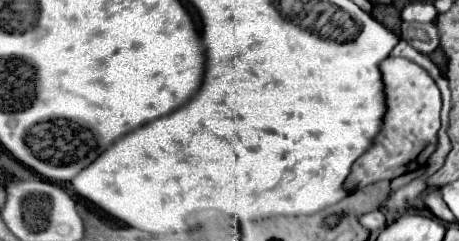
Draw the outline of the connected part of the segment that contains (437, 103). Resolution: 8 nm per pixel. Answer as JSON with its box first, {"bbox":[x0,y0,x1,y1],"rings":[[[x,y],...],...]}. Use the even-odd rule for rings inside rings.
{"bbox":[347,57,441,191],"rings":[[[387,57],[381,63],[385,95],[387,95],[387,113],[381,127],[381,133],[375,137],[373,147],[357,159],[353,171],[347,179],[347,191],[357,187],[371,185],[381,179],[395,179],[407,171],[423,167],[437,149],[437,131],[441,127],[441,93],[431,75],[417,63],[403,57]]]}

